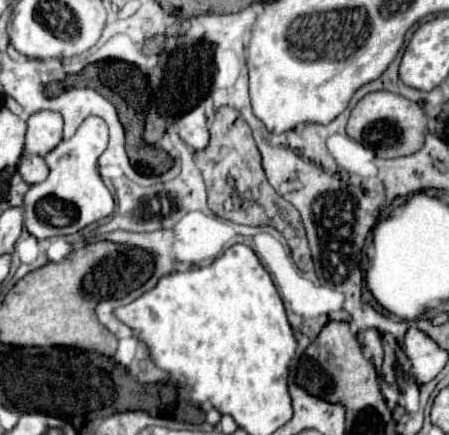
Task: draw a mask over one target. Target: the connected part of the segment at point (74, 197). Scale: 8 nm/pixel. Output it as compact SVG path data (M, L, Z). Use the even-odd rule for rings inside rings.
M89 117L77 129L77 135L61 141L45 155L51 173L41 183L41 189L29 189L25 195L25 227L33 237L49 239L55 235L71 235L113 211L113 197L97 171L97 159L107 149L107 139L105 121Z

